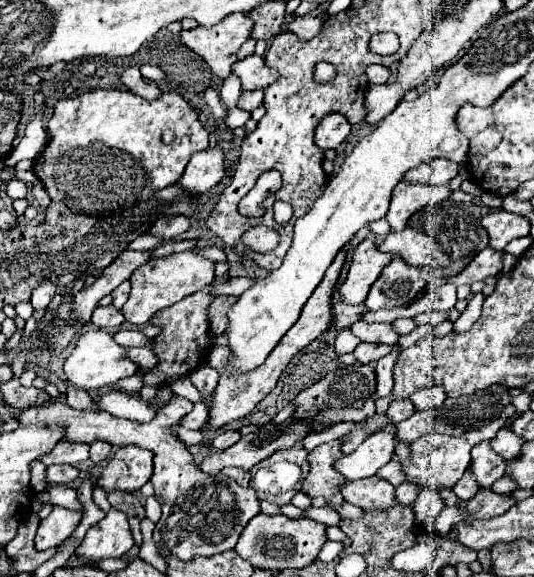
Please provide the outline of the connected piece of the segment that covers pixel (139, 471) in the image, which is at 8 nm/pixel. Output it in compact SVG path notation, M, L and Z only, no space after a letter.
M122 446L104 468L104 476L100 476L98 486L102 486L106 492L140 490L150 480L154 470L152 456L152 450L142 450L140 446Z

